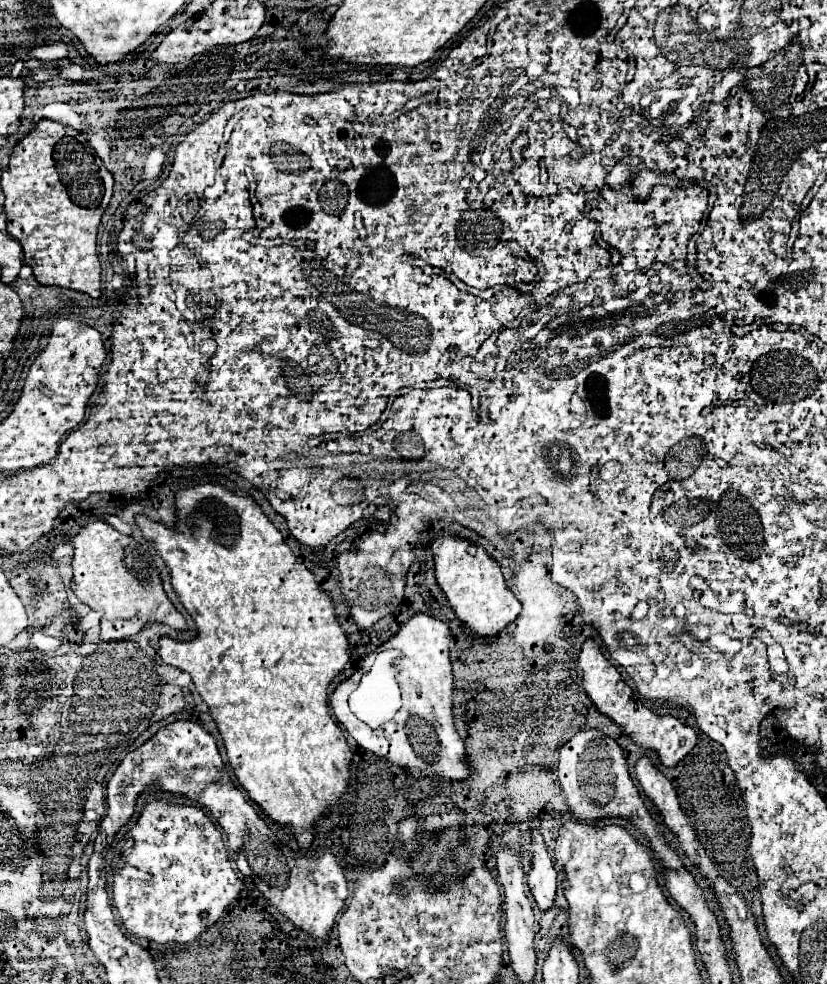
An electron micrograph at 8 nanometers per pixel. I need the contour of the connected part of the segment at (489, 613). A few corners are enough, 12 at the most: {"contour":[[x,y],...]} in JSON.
{"contour":[[431,542],[437,584],[467,636],[495,638],[521,604],[497,560]]}

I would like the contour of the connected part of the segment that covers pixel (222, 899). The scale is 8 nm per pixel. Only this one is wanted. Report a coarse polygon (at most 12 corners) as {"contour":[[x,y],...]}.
{"contour":[[151,798],[115,860],[123,926],[191,942],[243,890],[197,806]]}

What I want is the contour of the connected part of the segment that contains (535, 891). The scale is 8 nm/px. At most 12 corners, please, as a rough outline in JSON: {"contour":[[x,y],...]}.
{"contour":[[531,820],[533,870],[527,874],[531,896],[541,912],[555,900],[555,868]]}

